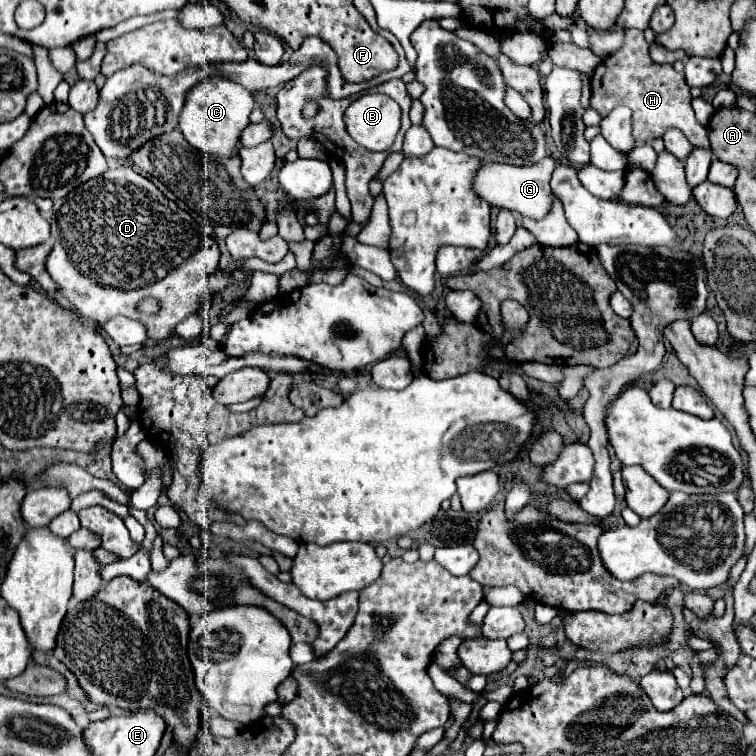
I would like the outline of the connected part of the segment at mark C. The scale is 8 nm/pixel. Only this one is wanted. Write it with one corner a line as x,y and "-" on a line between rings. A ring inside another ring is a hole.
220,75
206,77
188,91
188,99
180,113
180,131
196,149
210,155
230,157
238,147
240,133
248,125
248,115
252,113
254,105
256,103
252,99
252,93
240,83

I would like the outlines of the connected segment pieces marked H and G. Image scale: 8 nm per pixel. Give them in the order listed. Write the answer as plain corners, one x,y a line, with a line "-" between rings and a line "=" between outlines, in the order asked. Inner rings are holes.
626,29
626,43
610,57
606,57
592,75
592,99
590,105
598,109
602,117
610,113
610,107
626,105
632,109
632,135
636,143
650,143
662,137
666,129
680,129
694,147
710,147
708,131
694,117
690,105
690,87
682,73
672,65
658,65
648,55
648,43
636,29
=
544,157
540,163
534,163
532,167
486,163
474,179
474,191
490,205
516,211
528,219
544,219
544,215
548,215
548,211
552,209
552,199
558,199
550,187
550,177
554,167
556,163
552,157

